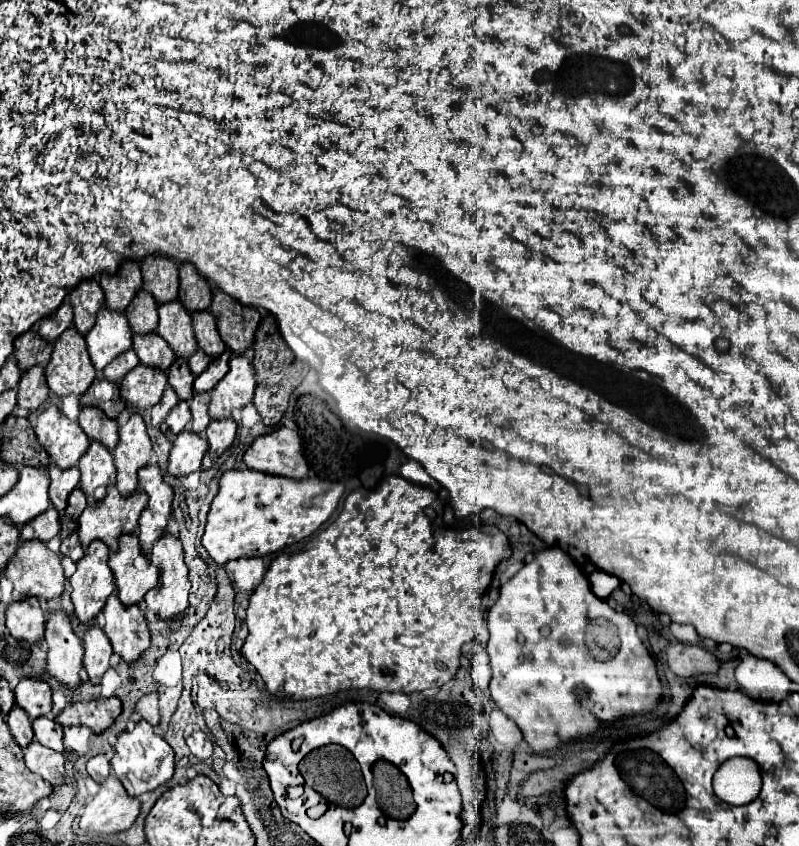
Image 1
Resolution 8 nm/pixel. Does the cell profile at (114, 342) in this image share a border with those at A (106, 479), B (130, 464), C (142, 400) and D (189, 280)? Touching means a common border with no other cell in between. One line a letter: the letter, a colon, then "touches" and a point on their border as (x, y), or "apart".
A: apart
B: apart
C: apart
D: apart

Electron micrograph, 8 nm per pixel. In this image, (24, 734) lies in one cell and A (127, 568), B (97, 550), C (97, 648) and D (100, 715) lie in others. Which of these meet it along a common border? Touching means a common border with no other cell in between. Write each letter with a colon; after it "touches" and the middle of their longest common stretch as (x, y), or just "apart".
A: apart
B: apart
C: apart
D: apart

